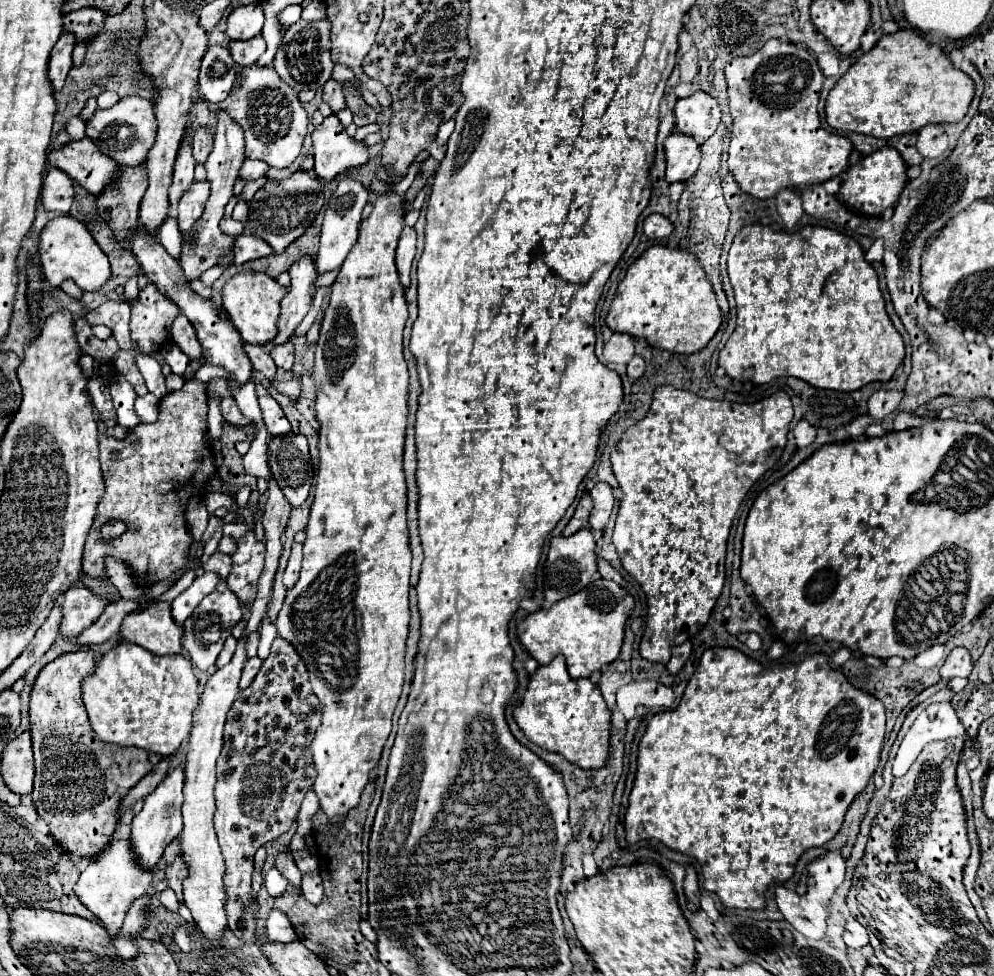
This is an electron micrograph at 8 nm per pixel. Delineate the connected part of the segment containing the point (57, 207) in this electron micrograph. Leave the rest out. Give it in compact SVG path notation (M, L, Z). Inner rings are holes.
M51 167L45 181L43 181L43 207L45 211L55 211L55 213L69 213L73 205L73 181L65 171Z

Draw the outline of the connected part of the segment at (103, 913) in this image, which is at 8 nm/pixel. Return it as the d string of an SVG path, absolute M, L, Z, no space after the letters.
M121 839L113 841L109 849L105 849L97 859L89 861L89 865L81 871L79 881L75 883L75 893L81 899L81 903L99 917L109 935L117 935L123 927L125 913L129 911L135 899L139 899L151 889L151 883L153 871L141 867L139 857L131 847L131 839Z

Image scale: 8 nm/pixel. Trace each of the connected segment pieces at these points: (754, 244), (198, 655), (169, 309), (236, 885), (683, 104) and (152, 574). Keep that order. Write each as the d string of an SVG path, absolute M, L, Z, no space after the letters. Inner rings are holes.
M747 225L735 237L735 241L733 241L733 245L729 249L727 271L729 271L729 279L731 279L731 285L733 285L735 303L737 303L737 327L735 327L735 331L729 337L729 341L725 343L725 347L719 353L719 365L723 365L723 369L727 371L727 375L731 379L741 380L743 369L745 367L753 367L755 373L750 378L752 383L769 383L771 379L785 377L785 375L793 375L793 377L799 377L799 379L807 381L809 385L813 385L817 389L857 391L863 385L873 383L873 381L889 381L893 377L893 373L897 371L897 367L903 363L903 357L905 357L903 337L897 333L897 329L893 327L891 319L887 317L885 301L883 301L881 291L879 291L879 285L877 285L877 273L865 261L863 249L859 247L859 243L853 237L847 237L847 235L843 235L843 233L835 231L835 229L823 227L823 225L805 227L799 233L773 231L771 227L764 225Z
M225 581L219 583L219 587L209 593L191 613L191 617L185 621L185 637L183 637L183 649L187 657L193 661L193 665L199 671L211 671L213 663L225 643L225 639L231 635L231 629L235 623L239 623L243 617L241 601L239 597L227 587Z
M149 283L141 289L137 301L131 303L131 333L143 353L159 351L159 345L169 341L169 329L179 309L173 299Z
M279 637L271 645L269 657L263 661L259 673L255 675L253 683L239 691L237 699L233 701L227 723L225 723L225 737L223 737L223 751L217 759L217 785L215 785L215 831L219 837L219 847L225 857L225 893L227 893L227 923L235 937L243 943L257 941L257 921L259 921L259 903L251 895L251 875L253 875L253 855L255 851L277 839L281 833L289 831L293 825L301 801L305 793L313 787L315 769L309 753L309 745L313 741L313 733L321 725L321 707L311 691L307 669L293 647Z
M695 91L693 95L677 101L675 117L677 129L685 135L691 135L701 145L715 133L721 121L721 109L709 93Z
M189 379L183 389L161 397L159 419L151 425L139 423L129 429L125 439L101 437L99 461L105 479L105 495L97 507L97 515L85 543L83 575L109 581L105 565L107 557L123 563L133 581L141 587L165 581L177 571L185 571L189 563L189 547L193 543L185 509L193 497L207 495L209 481L217 471L215 453L207 439L205 383ZM113 451L125 453L121 453L119 461L113 461ZM109 519L121 519L127 525L127 531L119 539L103 543L99 529Z

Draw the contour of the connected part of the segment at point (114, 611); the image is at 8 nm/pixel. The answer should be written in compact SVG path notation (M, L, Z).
M125 599L107 605L105 611L101 613L101 617L93 625L89 625L87 629L83 629L81 635L77 635L77 645L81 649L89 649L89 647L95 647L95 645L105 643L107 639L111 639L113 635L119 633L119 627L121 627L123 617L129 611L137 609L137 607L139 607L139 603L125 601Z

